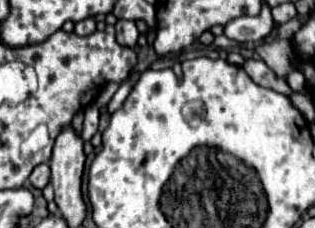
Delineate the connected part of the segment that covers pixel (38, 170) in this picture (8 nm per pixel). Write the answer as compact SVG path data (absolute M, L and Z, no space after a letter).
M40 164L34 168L34 172L30 174L30 184L38 190L44 190L44 186L50 182L50 166L48 164Z

